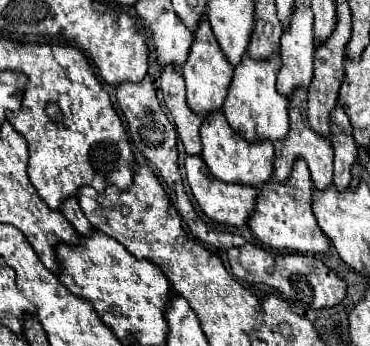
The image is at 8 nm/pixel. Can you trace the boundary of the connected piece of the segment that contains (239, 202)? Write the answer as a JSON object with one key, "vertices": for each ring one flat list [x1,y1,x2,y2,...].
{"vertices":[[187,155,185,157,185,171,187,171,187,183,191,187,191,193,195,197,195,201,199,203,201,211,223,225,231,225,231,227,239,227,243,225,253,207,255,207,255,199,257,199,257,189,253,185,241,185,241,183,223,183,211,175,207,175,207,171,203,169,207,167,205,161,199,155]]}

